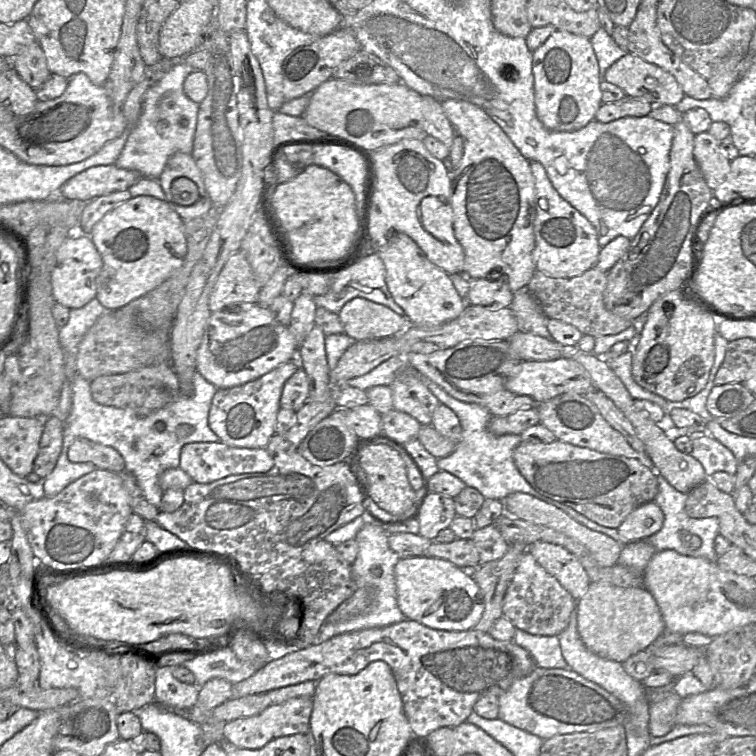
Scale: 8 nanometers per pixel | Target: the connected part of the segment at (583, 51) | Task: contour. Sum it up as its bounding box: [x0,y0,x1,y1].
[532,29,602,131]

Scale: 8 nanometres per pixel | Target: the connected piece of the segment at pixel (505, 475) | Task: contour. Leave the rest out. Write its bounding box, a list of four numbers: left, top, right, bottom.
[424,379,628,546]

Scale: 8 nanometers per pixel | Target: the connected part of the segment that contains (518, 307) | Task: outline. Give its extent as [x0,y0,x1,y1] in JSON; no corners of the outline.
[509,288,551,338]

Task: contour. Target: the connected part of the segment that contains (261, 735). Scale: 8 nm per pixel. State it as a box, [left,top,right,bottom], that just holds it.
[223,697,313,749]

